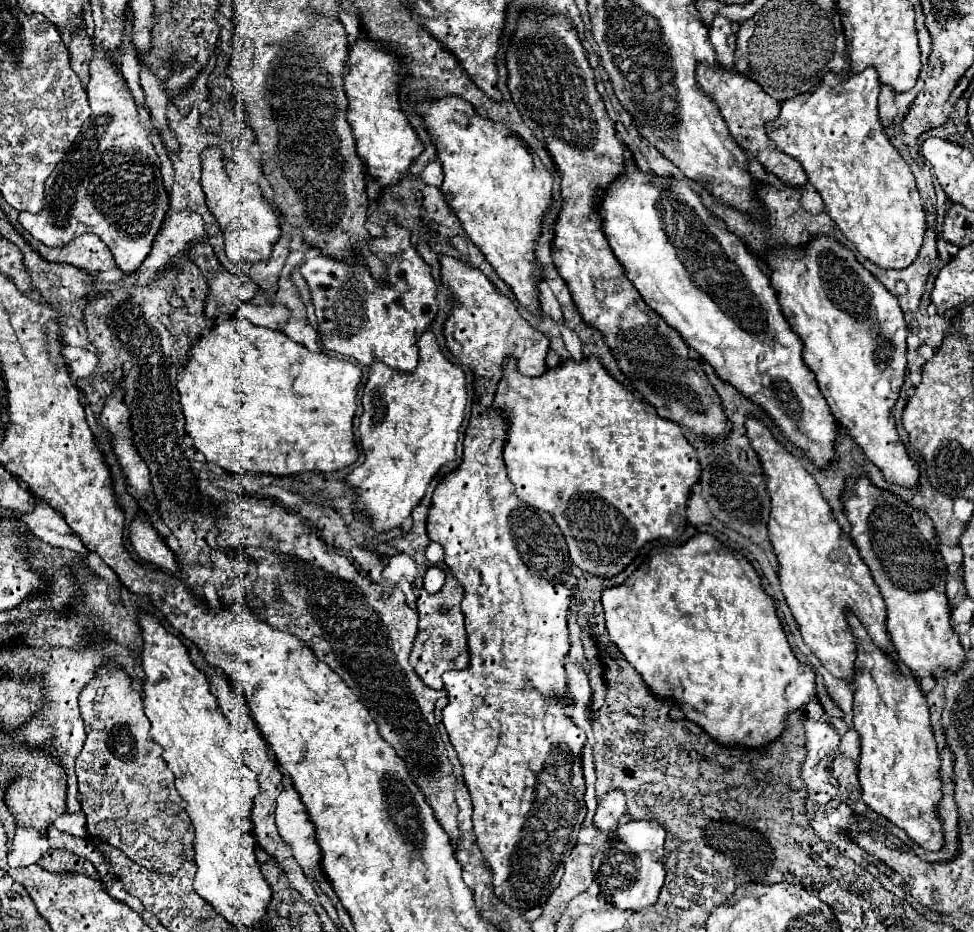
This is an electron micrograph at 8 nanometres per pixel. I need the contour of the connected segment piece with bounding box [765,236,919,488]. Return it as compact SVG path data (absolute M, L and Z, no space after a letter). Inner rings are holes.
M823 236L809 242L807 252L785 248L779 252L769 252L765 262L771 268L771 284L779 294L783 314L785 318L795 320L791 322L791 328L805 344L803 360L815 374L819 390L827 400L835 420L863 448L865 456L883 472L883 478L887 482L905 488L917 488L919 468L909 458L893 422L893 406L899 398L907 366L907 326L893 294L885 292L885 288L881 288L881 284L873 280L873 276L855 260L851 250L847 250L843 244L837 244L835 240L825 240Z

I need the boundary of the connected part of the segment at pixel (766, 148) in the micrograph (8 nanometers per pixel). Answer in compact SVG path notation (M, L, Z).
M705 66L697 68L697 82L701 84L703 92L709 94L709 98L713 98L713 102L719 106L719 112L721 112L731 136L737 140L737 144L745 152L749 152L767 172L771 172L781 182L785 182L789 186L797 186L797 188L803 188L807 184L807 176L805 176L803 168L797 162L793 162L791 156L785 156L783 152L779 152L777 146L765 134L765 124L777 120L777 116L779 116L781 104L773 96L765 94L759 84L741 76L737 70L725 70L721 66L717 66L713 72L709 72Z

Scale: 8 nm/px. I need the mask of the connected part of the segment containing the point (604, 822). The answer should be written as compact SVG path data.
M615 788L609 790L605 796L599 798L593 822L597 828L605 830L605 832L613 832L613 828L617 828L617 824L621 822L621 818L625 816L625 794L623 790Z

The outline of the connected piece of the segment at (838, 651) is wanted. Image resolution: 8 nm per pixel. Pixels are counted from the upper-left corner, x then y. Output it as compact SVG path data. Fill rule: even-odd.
M749 418L745 426L755 452L761 456L767 478L771 496L769 538L779 560L779 580L785 602L799 626L803 642L819 658L819 662L835 678L853 682L855 646L851 626L847 624L847 612L853 612L861 620L875 646L879 646L889 658L895 658L885 626L885 600L873 582L867 564L861 560L853 542L845 538L829 504L803 464L783 450L783 446L761 422Z

